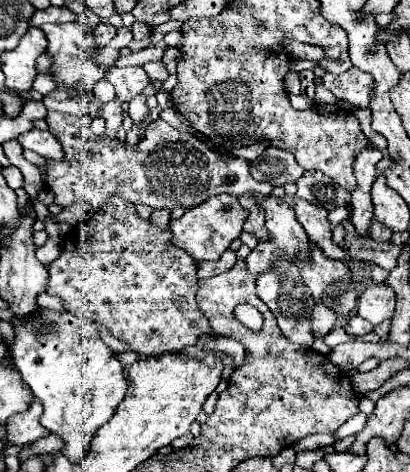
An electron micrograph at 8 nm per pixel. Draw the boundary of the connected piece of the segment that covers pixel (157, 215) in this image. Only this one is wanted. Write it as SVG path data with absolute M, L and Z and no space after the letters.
M168 209L152 211L150 221L152 221L152 223L156 223L160 229L168 229L168 227L170 227L170 211L168 211Z

